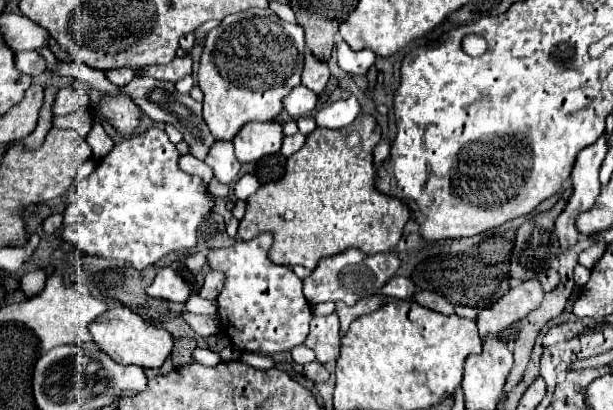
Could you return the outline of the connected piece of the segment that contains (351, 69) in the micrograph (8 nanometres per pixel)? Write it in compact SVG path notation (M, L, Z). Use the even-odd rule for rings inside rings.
M339 41L337 57L339 57L339 67L351 75L367 75L367 71L375 67L377 61L377 55L371 49L353 51L345 41Z

